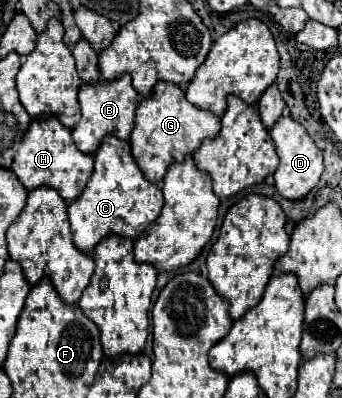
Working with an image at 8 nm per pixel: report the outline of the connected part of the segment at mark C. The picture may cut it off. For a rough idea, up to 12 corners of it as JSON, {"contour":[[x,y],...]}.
{"contour":[[106,136],[68,204],[74,244],[136,240],[160,216],[130,142]]}

